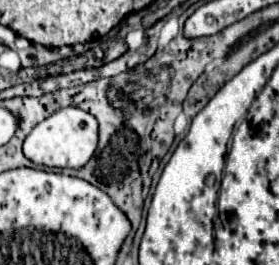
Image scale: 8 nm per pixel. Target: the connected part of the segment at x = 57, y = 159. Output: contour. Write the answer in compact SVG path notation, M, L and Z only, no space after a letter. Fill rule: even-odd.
M65 107L55 111L39 125L35 125L35 129L27 135L23 143L23 153L27 159L31 159L37 165L81 169L97 149L97 133L99 133L99 125L91 113L79 107Z

